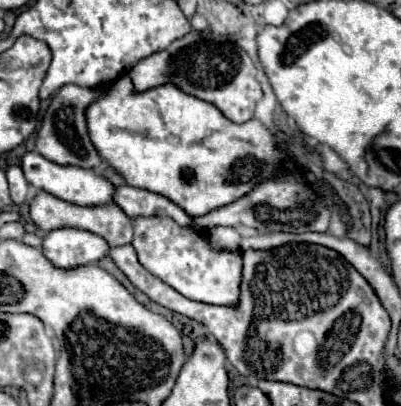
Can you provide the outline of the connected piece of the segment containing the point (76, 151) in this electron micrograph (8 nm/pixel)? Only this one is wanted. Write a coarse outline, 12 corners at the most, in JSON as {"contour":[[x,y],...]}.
{"contour":[[63,86],[51,98],[35,150],[61,166],[101,164],[85,108],[99,88]]}

